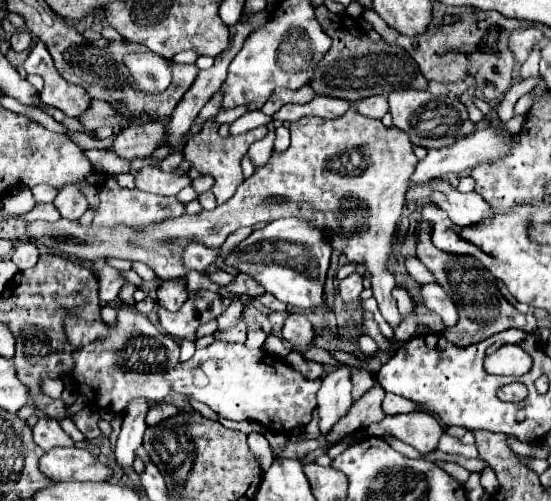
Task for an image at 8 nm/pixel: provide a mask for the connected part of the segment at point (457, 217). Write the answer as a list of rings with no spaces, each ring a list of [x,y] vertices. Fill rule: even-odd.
[[[433,180],[421,186],[413,186],[407,192],[407,200],[423,200],[423,198],[429,198],[439,208],[443,208],[449,214],[449,220],[459,228],[475,226],[493,216],[489,204],[479,194],[475,192],[461,194],[449,182]]]

